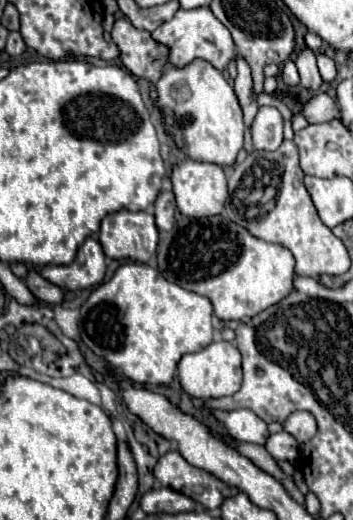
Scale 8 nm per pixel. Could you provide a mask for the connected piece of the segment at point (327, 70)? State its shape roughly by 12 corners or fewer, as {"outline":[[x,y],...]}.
{"outline":[[319,52],[317,66],[325,82],[335,80],[335,62]]}

